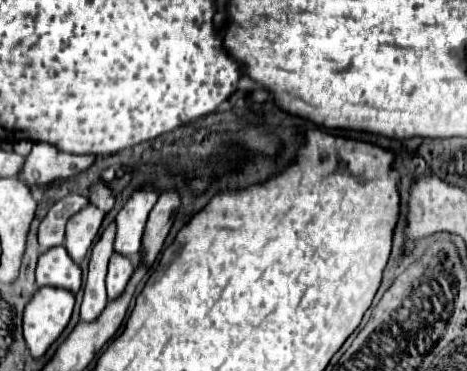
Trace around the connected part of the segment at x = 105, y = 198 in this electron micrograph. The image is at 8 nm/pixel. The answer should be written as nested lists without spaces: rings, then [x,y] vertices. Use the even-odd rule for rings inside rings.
[[[95,184],[91,186],[91,194],[89,194],[89,200],[93,204],[97,204],[103,212],[109,212],[113,208],[113,202],[115,202],[115,196],[111,194],[111,190],[103,184]]]

